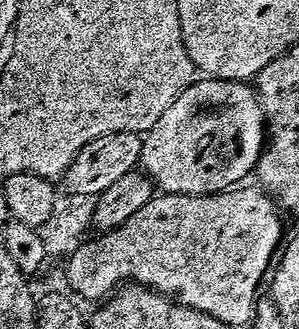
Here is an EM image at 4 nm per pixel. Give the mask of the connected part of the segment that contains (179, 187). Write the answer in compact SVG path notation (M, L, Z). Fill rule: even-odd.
M198 78L190 83L180 95L156 118L156 126L149 128L142 136L142 159L140 161L141 171L147 172L150 179L163 193L171 196L212 196L215 192L224 192L235 186L241 185L246 175L253 173L258 166L258 159L268 139L266 116L262 113L262 103L258 101L257 91L244 80L211 80L209 78Z

